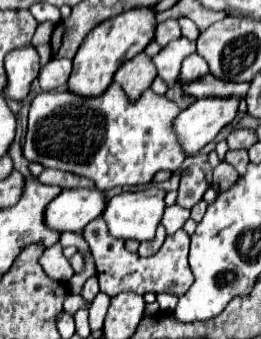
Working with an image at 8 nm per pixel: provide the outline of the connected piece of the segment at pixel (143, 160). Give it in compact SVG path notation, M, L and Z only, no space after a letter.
M112 83L98 97L80 97L70 91L40 93L34 97L30 105L28 131L22 153L32 163L40 163L50 169L60 169L80 177L88 177L102 191L124 185L146 185L162 169L176 173L186 159L178 143L178 137L172 129L172 123L178 117L178 113L180 107L174 101L170 101L166 95L156 95L152 89L146 89L136 101L130 101L128 95L122 91L122 87L116 83Z

